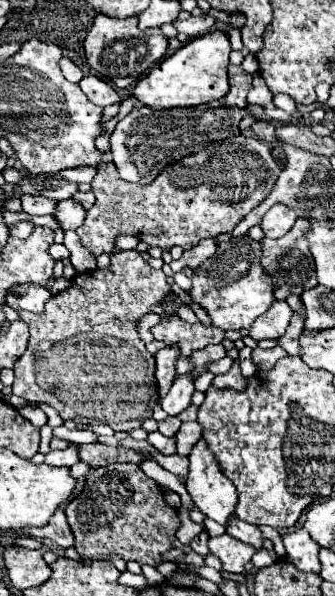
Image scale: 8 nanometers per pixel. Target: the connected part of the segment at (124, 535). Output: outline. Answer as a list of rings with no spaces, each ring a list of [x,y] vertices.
[[[134,463],[90,469],[86,477],[78,479],[66,507],[66,517],[76,537],[74,547],[84,559],[108,559],[110,553],[118,553],[126,561],[138,561],[140,565],[148,563],[152,567],[162,561],[174,561],[180,567],[204,565],[202,555],[176,539],[180,519],[176,509],[164,503],[160,485],[148,477],[138,479],[138,467]]]

